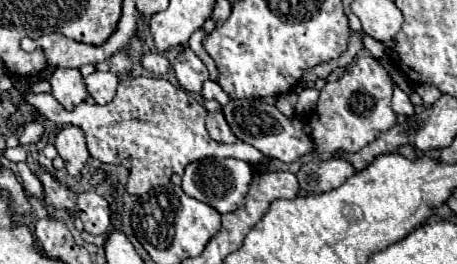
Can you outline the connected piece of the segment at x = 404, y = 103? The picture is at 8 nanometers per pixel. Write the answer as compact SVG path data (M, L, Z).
M395 85L395 89L393 89L393 111L397 113L397 115L411 115L413 113L413 105L411 105L411 101L409 101L409 97L407 97L407 93L403 93L397 85Z

